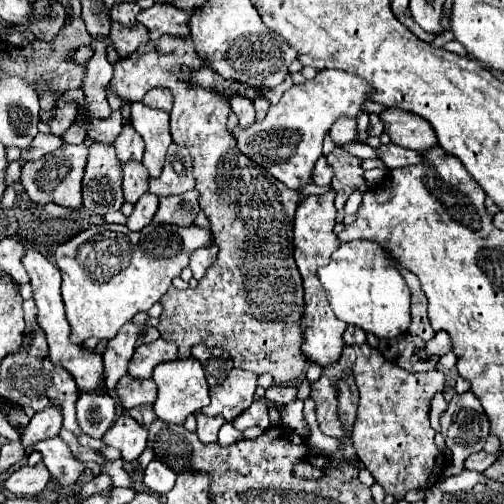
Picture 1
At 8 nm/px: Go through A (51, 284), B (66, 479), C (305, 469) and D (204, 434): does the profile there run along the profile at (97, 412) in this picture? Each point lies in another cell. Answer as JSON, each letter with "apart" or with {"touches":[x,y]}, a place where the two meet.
{"A":{"touches":[93,392]},"B":"apart","C":"apart","D":"apart"}

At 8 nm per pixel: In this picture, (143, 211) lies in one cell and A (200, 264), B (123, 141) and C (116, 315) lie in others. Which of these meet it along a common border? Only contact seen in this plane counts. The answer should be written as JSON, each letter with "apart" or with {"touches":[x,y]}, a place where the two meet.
{"A":"apart","B":"apart","C":{"touches":[137,230]}}

